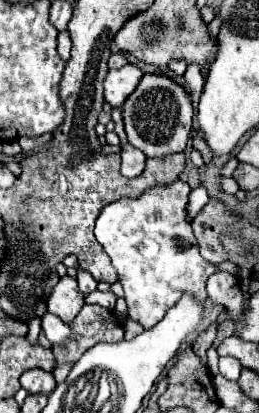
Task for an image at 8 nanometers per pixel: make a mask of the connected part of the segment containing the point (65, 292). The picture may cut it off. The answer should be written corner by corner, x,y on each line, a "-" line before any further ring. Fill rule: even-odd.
62,276
48,298
48,312
56,314
60,320
70,324
82,306
84,296
80,294
76,280
70,276

